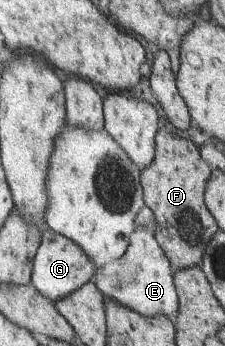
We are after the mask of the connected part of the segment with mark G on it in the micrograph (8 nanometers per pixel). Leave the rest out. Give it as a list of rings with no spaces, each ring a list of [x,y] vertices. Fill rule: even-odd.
[[[48,227],[42,235],[42,243],[38,250],[34,269],[32,272],[32,283],[47,298],[53,302],[60,301],[69,293],[75,293],[83,285],[94,280],[98,272],[96,262],[79,246],[74,240],[59,234],[56,230]]]

